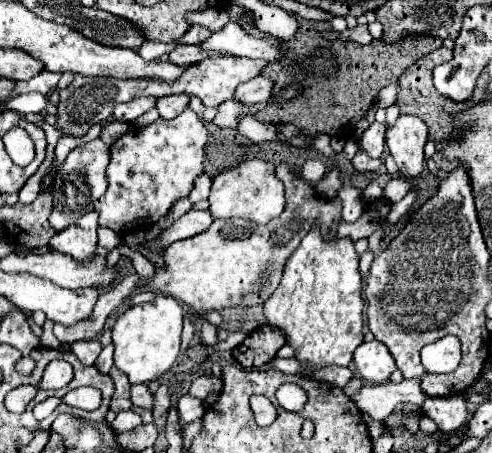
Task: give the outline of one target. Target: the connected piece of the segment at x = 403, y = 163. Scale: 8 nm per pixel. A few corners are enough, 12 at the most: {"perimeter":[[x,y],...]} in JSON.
{"perimeter":[[411,114],[387,126],[403,178],[423,172],[427,126]]}

